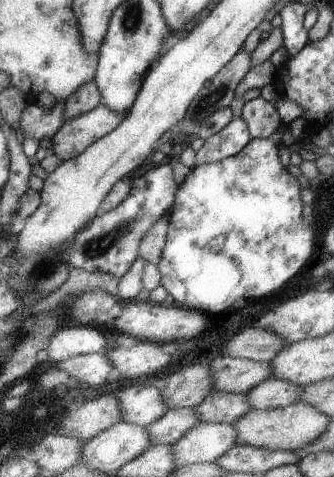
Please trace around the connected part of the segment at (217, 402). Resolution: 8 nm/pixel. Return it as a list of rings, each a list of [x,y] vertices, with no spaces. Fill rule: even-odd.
[[[211,390],[203,401],[194,407],[194,412],[201,422],[232,424],[251,408],[245,394]]]

